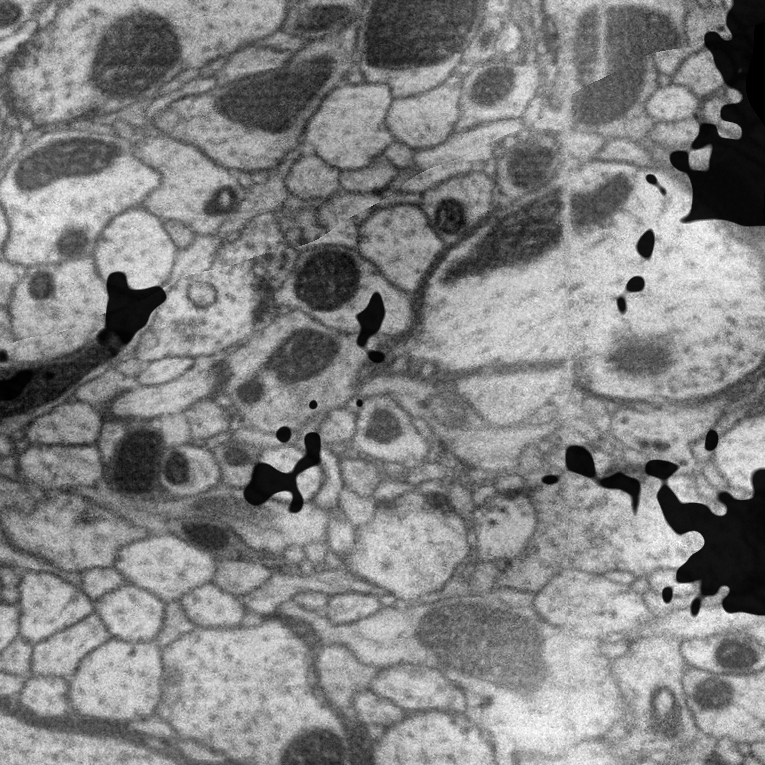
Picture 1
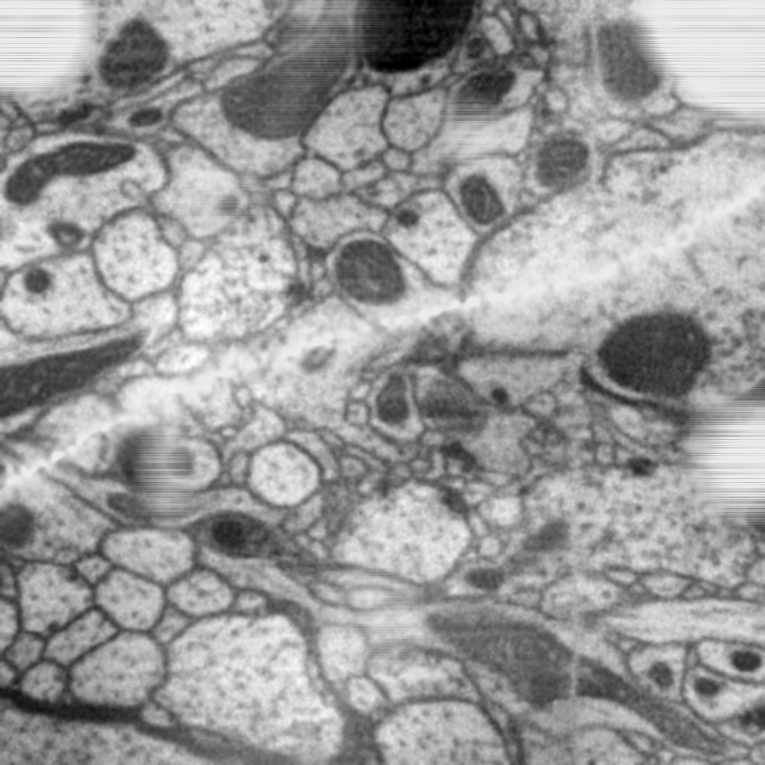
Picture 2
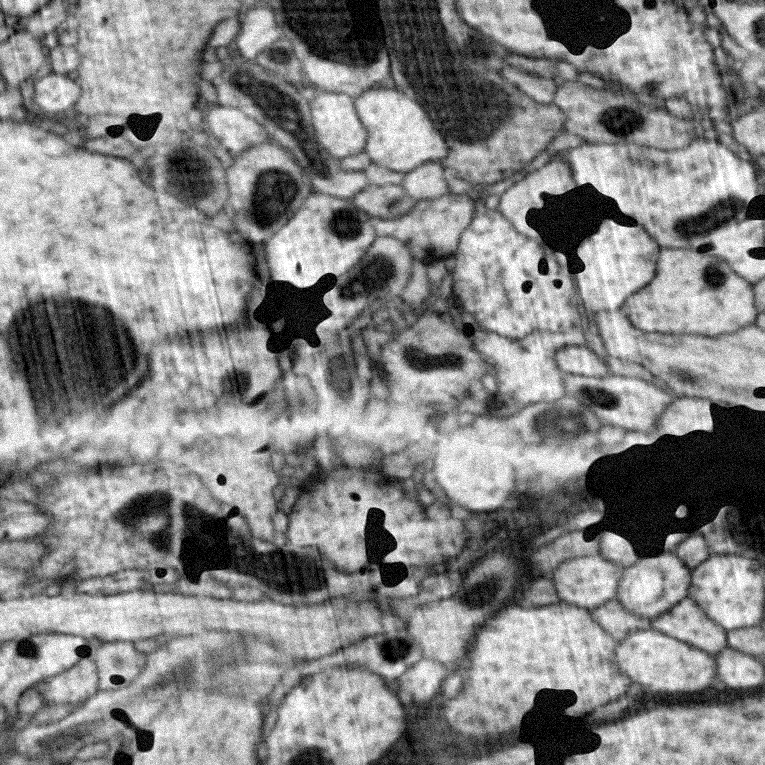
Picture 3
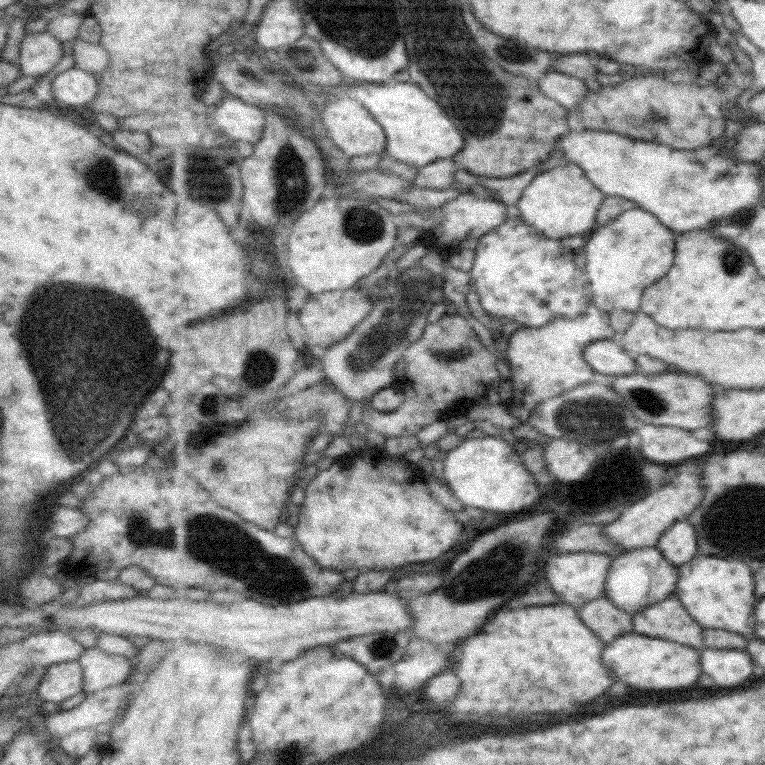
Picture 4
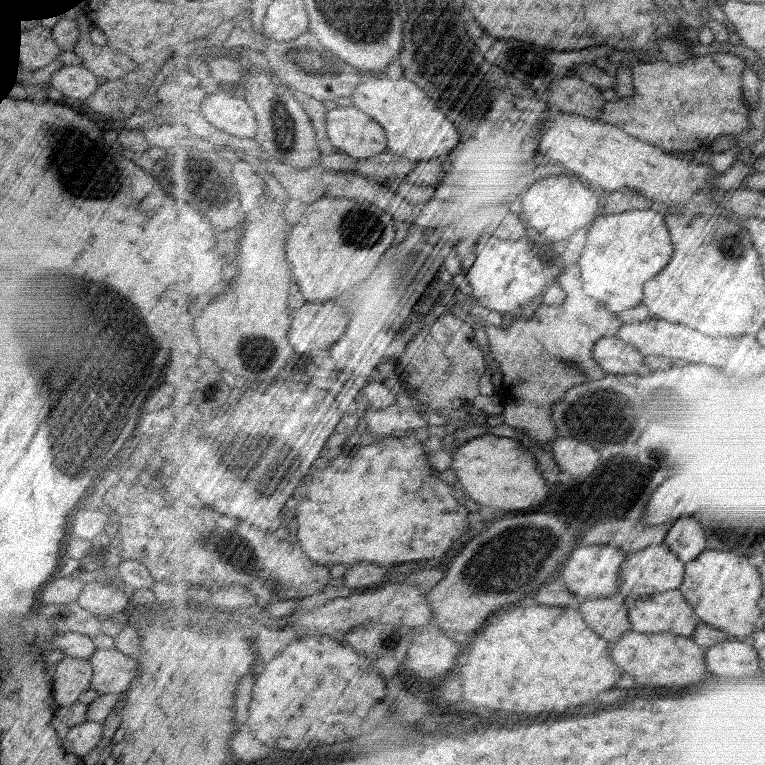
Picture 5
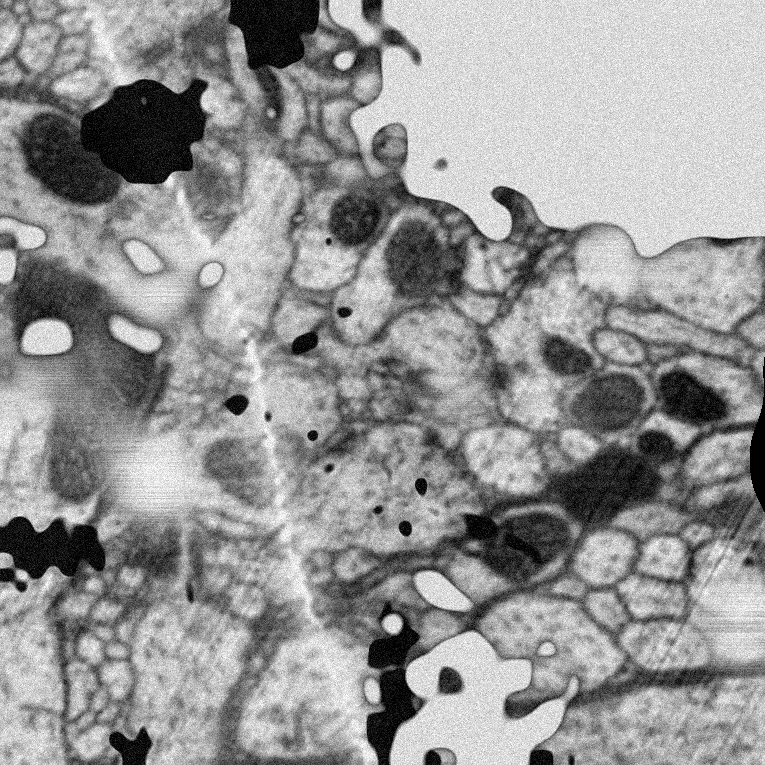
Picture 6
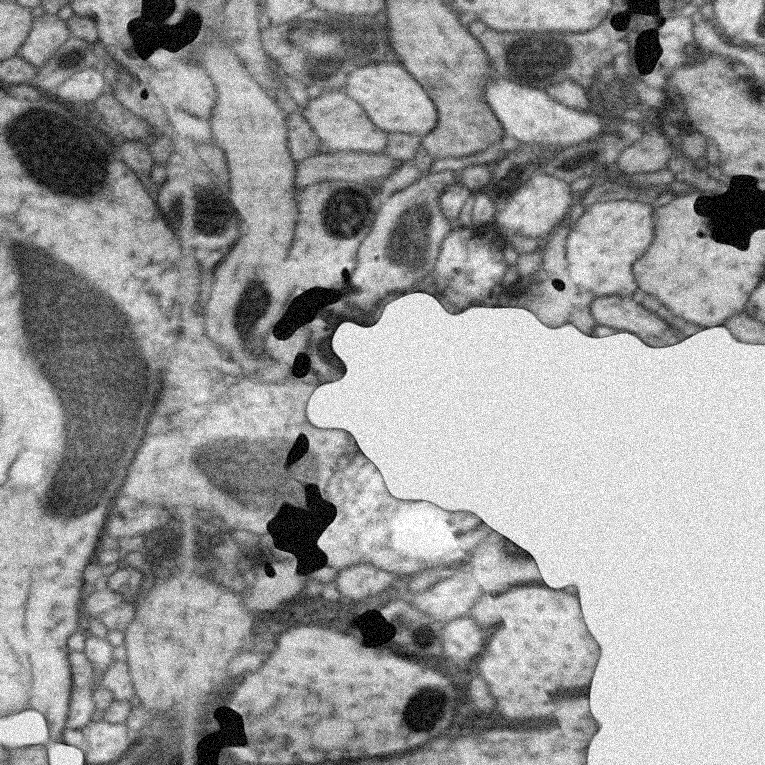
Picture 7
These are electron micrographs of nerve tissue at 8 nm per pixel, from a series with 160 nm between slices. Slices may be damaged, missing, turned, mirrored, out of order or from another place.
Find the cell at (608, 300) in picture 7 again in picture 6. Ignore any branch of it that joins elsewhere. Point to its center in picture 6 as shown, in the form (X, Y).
(661, 327)

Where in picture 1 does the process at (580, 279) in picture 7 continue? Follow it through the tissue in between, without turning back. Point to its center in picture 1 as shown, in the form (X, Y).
(133, 255)

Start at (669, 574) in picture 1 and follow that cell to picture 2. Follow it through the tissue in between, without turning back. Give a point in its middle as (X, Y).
(668, 586)

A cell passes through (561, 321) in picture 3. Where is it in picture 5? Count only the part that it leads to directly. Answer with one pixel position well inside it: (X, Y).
(508, 275)

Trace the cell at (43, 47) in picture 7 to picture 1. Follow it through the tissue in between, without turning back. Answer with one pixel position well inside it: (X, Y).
(709, 73)

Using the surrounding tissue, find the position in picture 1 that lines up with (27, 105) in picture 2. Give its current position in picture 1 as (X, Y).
(34, 101)

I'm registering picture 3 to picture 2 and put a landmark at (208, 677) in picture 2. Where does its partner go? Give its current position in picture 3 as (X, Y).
(566, 671)

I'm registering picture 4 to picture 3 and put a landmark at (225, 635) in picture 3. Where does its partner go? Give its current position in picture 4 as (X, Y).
(205, 637)

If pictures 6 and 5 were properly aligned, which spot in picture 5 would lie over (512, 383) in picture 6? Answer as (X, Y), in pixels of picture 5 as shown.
(515, 392)

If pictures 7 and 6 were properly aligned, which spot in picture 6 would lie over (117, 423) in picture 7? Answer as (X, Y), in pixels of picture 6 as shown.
(112, 420)

